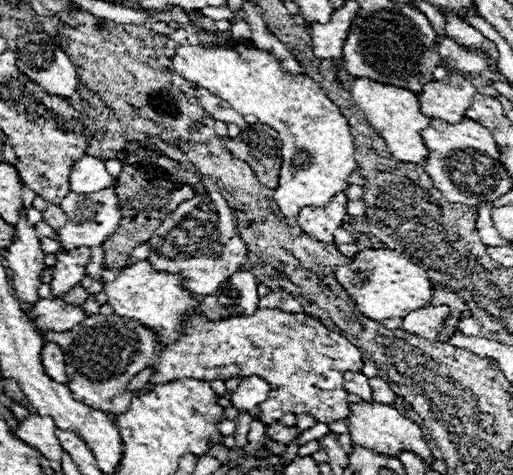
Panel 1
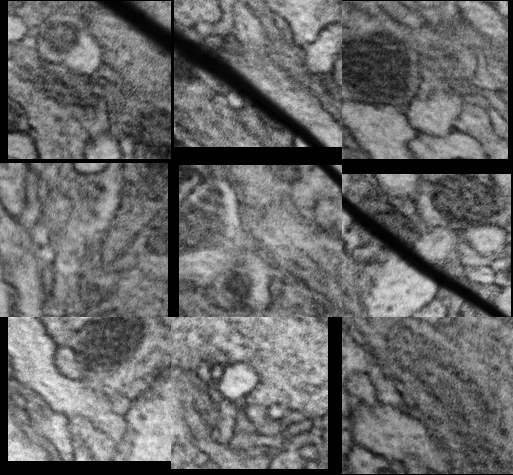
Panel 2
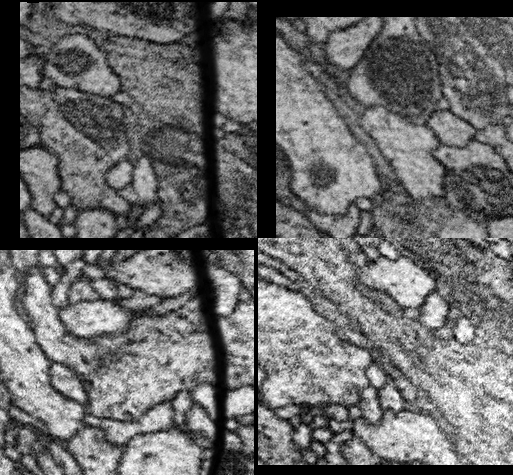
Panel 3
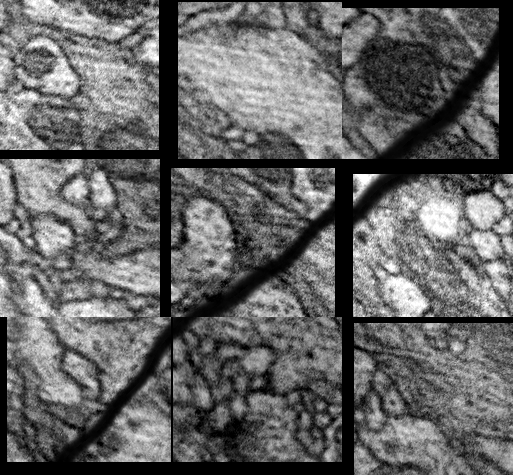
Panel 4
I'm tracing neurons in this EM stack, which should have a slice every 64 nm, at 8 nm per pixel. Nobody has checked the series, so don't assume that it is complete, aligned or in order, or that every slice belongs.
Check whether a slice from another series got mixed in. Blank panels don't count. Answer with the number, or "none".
none

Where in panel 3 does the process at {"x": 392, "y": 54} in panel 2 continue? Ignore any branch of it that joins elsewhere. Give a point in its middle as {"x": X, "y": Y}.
{"x": 400, "y": 71}

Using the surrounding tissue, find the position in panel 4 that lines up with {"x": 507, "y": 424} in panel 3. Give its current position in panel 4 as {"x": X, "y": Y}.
{"x": 501, "y": 426}

